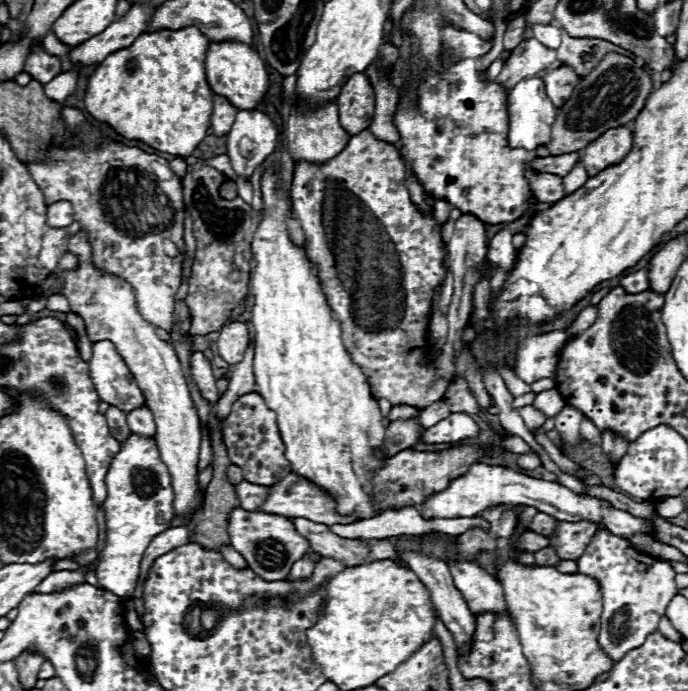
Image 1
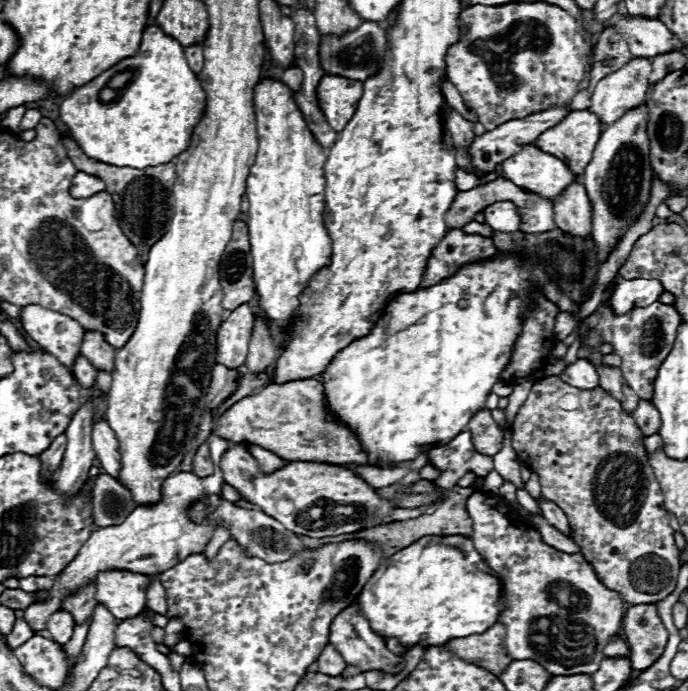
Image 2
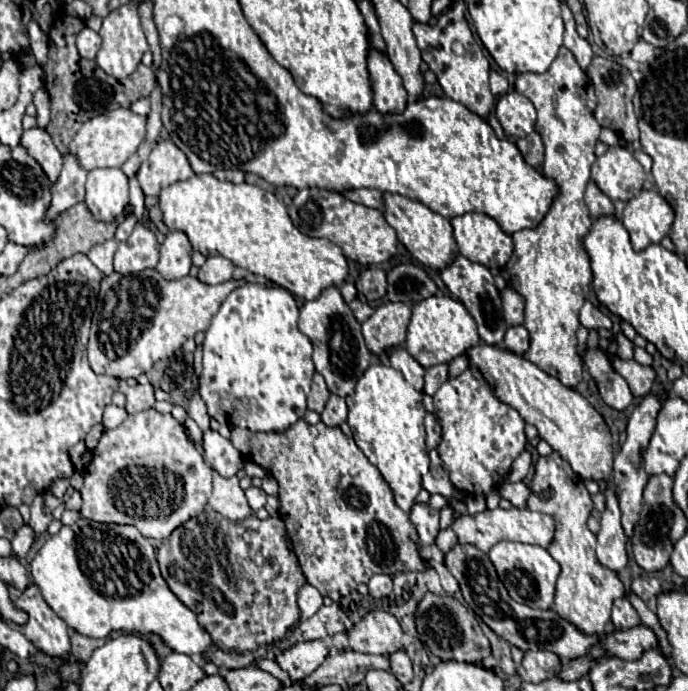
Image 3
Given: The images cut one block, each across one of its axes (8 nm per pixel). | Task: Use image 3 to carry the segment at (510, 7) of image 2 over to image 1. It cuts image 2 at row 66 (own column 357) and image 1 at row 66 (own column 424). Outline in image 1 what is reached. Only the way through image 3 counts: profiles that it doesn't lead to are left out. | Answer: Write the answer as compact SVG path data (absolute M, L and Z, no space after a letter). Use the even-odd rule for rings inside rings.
M560 66L554 72L550 72L550 74L544 76L546 94L554 102L556 108L564 106L564 102L568 100L568 96L572 96L572 92L574 92L574 88L576 88L578 82L580 82L580 78L568 66Z

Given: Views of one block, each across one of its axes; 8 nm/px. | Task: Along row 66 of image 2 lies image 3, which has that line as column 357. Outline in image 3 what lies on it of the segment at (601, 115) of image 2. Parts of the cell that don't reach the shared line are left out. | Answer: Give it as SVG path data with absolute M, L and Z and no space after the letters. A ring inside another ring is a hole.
M372 610L350 630L346 630L348 646L356 652L388 656L402 648L402 628L390 612Z

